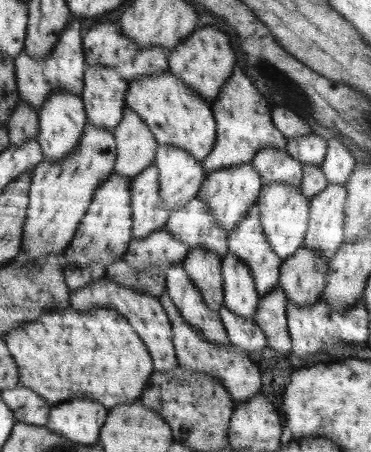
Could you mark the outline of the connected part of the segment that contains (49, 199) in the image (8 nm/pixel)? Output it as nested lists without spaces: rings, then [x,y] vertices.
[[[87,122],[82,142],[78,150],[59,162],[50,162],[47,158],[34,168],[31,175],[30,206],[27,208],[26,226],[23,227],[23,248],[29,257],[39,258],[46,254],[61,255],[75,238],[79,224],[86,216],[91,206],[94,194],[115,170],[115,160],[118,158],[118,145],[115,143],[115,133],[96,128]]]

